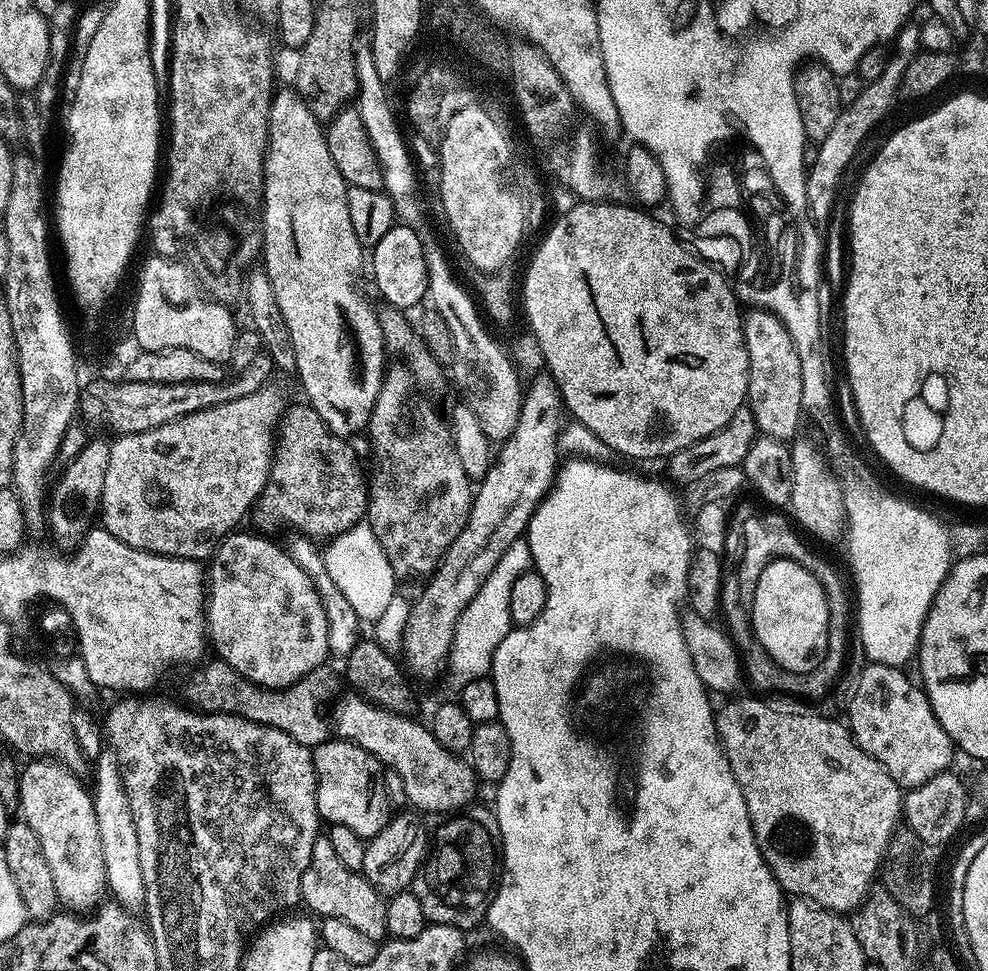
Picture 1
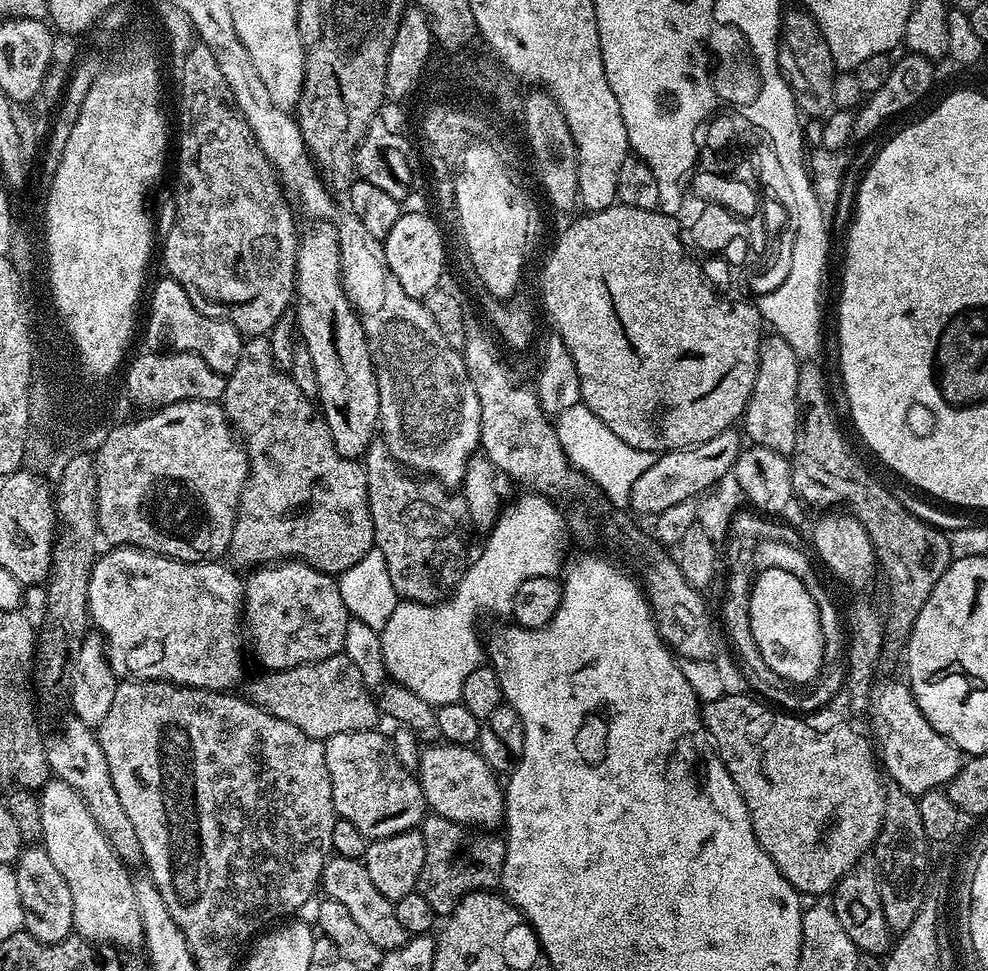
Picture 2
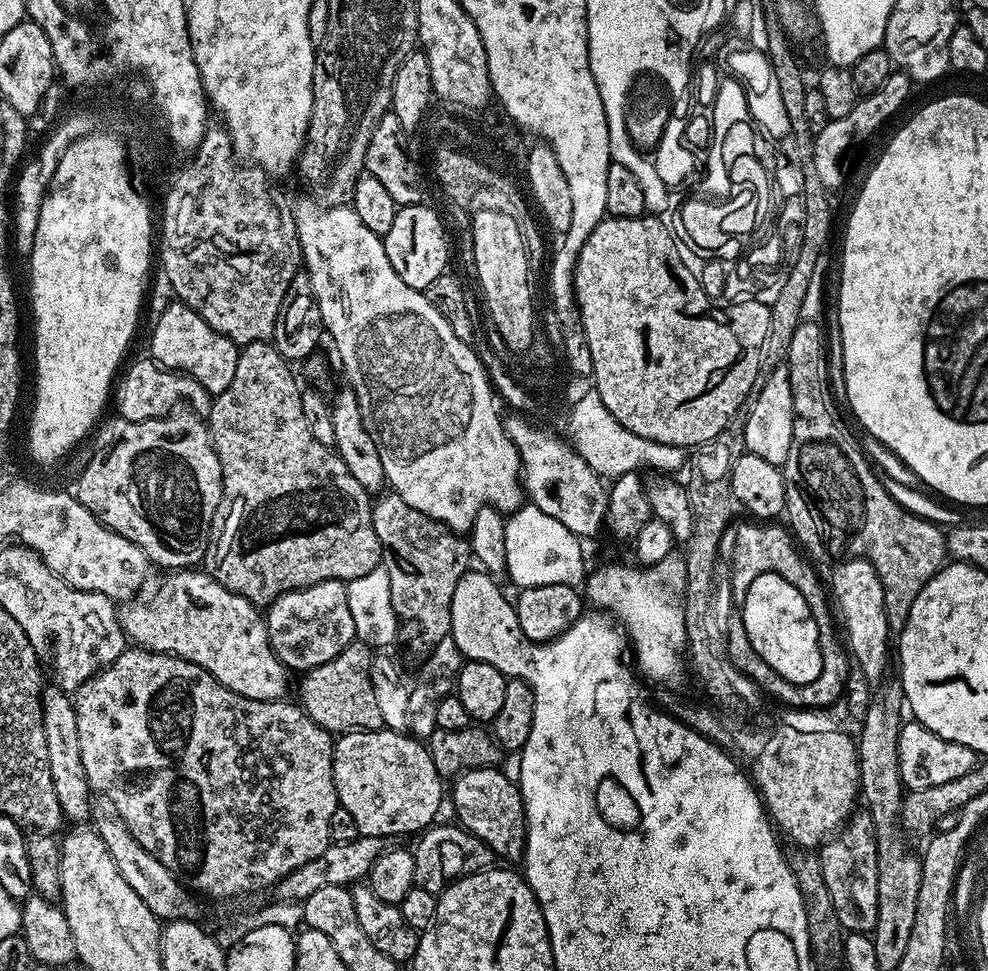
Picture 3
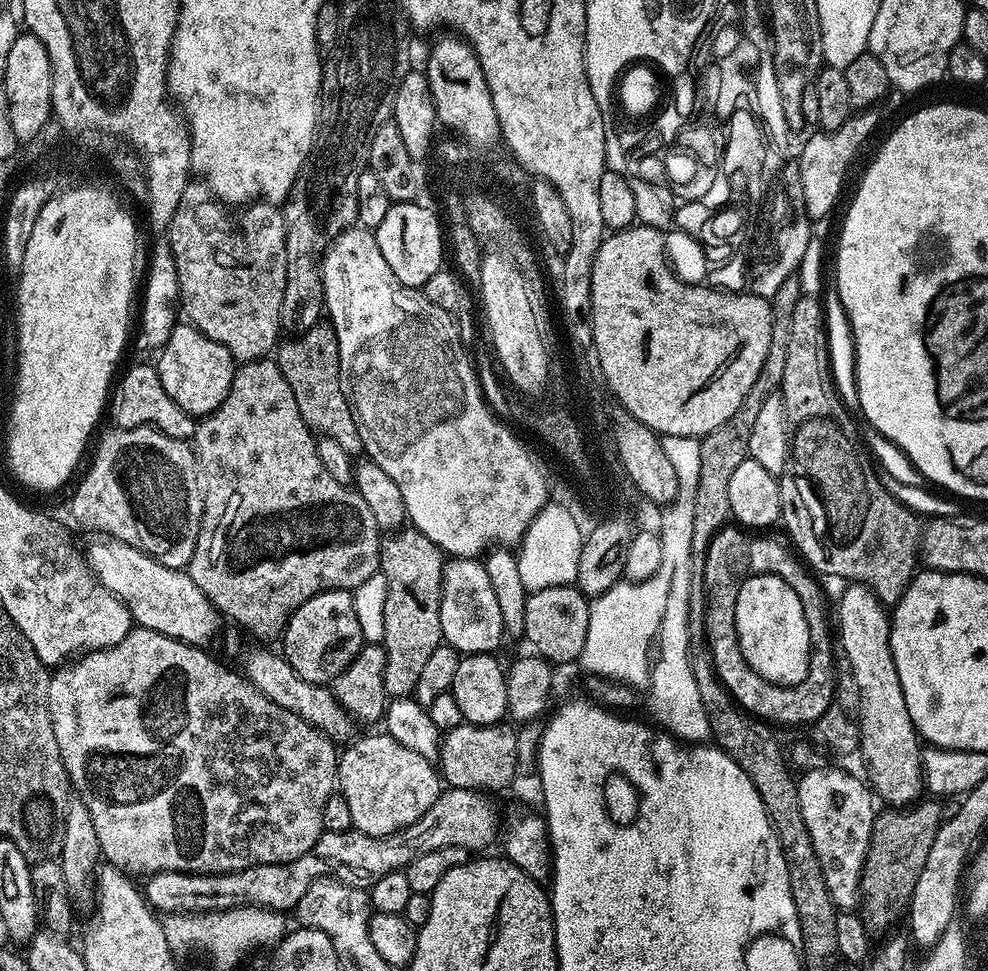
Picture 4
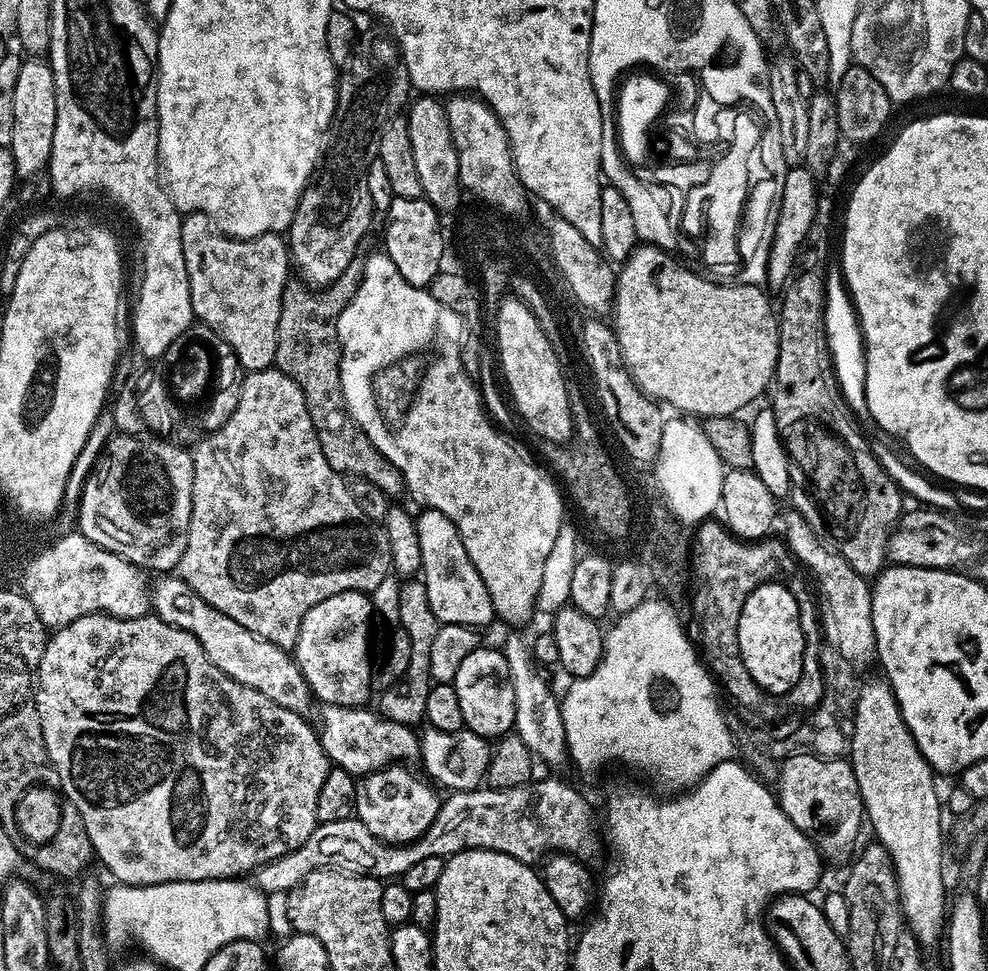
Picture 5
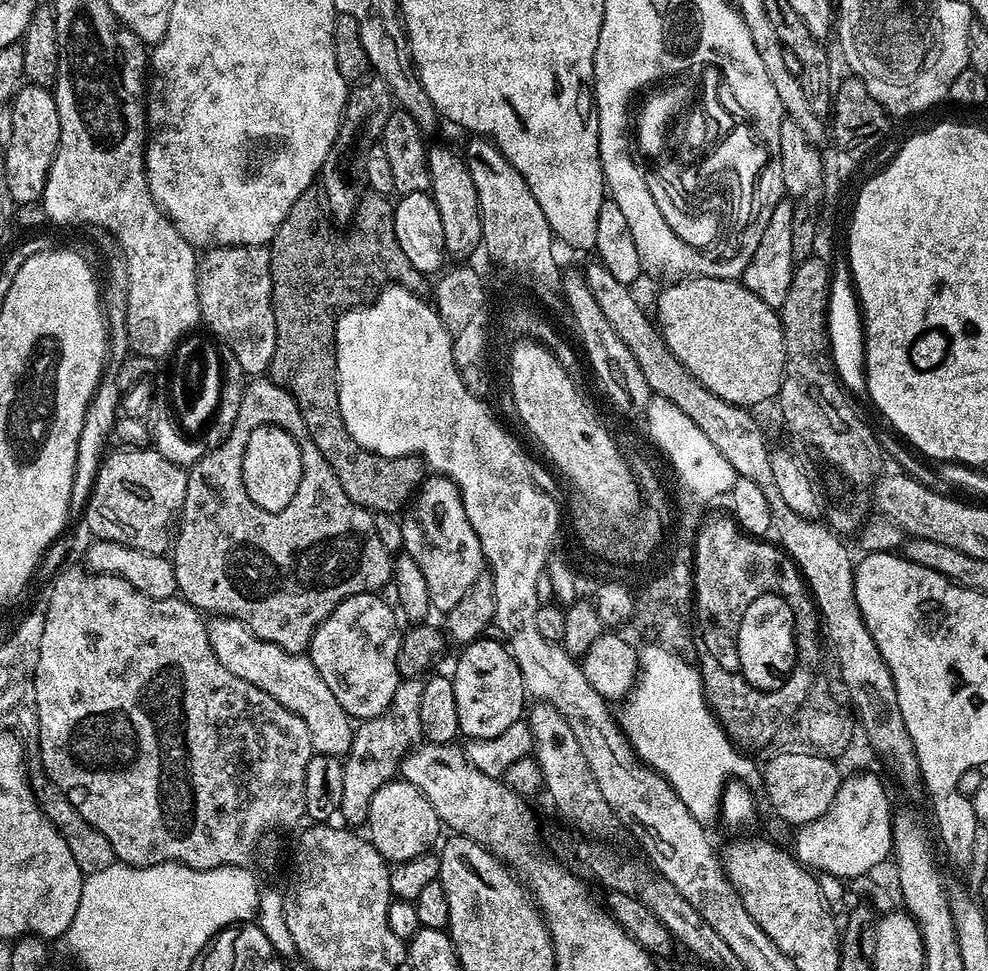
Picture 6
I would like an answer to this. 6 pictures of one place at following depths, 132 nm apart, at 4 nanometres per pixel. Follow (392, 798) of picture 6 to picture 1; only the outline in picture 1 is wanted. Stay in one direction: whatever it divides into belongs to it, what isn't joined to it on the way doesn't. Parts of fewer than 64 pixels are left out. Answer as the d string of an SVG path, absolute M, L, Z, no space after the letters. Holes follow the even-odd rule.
M329 738L315 745L314 759L321 817L329 825L350 826L350 830L354 830L354 834L359 836L377 836L394 816L394 810L388 805L388 784L384 781L385 765L353 740L339 738Z

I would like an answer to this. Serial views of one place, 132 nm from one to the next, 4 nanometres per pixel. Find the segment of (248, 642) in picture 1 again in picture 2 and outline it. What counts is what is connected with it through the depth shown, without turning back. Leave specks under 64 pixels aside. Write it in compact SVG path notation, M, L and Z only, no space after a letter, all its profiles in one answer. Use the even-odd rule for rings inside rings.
M277 562L261 566L249 576L252 577L243 581L242 624L246 629L247 643L248 640L252 643L252 652L260 659L261 669L281 672L299 664L316 664L343 649L350 615L343 604L339 583L329 573L319 572L309 564Z

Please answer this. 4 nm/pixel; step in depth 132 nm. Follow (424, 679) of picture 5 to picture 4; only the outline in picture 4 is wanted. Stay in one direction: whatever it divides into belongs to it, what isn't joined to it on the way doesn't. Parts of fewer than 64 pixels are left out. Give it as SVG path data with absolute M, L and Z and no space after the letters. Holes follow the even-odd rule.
M405 526L400 531L383 537L380 546L379 573L386 578L385 636L386 654L384 689L390 698L408 698L415 693L418 678L434 648L442 643L442 578L445 553L426 534L414 527Z

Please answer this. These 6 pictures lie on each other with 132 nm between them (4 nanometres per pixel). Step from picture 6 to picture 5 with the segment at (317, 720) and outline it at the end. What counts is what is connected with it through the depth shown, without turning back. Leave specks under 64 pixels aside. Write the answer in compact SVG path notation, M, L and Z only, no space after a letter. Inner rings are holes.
M179 575L161 576L164 577L157 584L155 581L150 588L150 608L155 615L170 622L170 626L178 626L194 634L202 650L206 650L210 662L214 662L214 666L218 666L222 674L234 678L234 682L250 686L258 690L258 694L266 694L266 698L278 702L278 706L286 710L302 717L309 715L308 707L314 704L314 697L291 651L274 646L274 642L246 630L246 626L234 622L234 618L226 618L222 610L214 610L214 606L194 594Z

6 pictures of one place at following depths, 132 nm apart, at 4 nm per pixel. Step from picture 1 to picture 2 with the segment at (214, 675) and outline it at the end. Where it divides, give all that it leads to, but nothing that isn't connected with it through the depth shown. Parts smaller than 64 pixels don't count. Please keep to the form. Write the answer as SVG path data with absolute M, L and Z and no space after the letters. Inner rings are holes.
M337 654L316 664L299 664L281 672L264 670L259 674L243 685L244 699L282 718L282 722L290 722L290 726L298 726L302 734L315 740L323 742L334 734L366 732L377 727L377 701L348 656Z

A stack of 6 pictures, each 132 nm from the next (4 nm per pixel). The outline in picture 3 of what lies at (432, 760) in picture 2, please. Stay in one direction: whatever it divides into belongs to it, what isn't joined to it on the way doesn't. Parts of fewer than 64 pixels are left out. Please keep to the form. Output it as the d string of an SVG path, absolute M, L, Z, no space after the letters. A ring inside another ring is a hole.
M496 766L475 768L469 772L461 772L450 784L450 804L456 811L455 819L459 827L470 834L474 834L501 861L519 861L524 855L524 839L526 826L524 825L524 803L520 793L519 783L512 780Z

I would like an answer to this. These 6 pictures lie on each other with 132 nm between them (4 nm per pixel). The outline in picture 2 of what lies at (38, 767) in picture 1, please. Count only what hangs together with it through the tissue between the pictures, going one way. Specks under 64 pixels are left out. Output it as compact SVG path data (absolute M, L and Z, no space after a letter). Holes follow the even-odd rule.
M52 778L39 789L38 799L42 810L42 847L50 854L54 866L58 866L62 878L66 878L70 898L74 898L75 935L100 946L139 949L144 931L132 890L133 877L128 877L129 869L110 846L106 834L98 830L98 822L90 818L90 810L86 810L78 790L65 780Z

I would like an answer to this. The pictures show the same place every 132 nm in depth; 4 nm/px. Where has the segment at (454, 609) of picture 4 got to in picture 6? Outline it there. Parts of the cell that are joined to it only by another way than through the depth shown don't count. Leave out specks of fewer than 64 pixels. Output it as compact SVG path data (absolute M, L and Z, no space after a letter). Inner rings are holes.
M432 474L429 477L429 480L427 477L421 483L410 507L403 513L400 540L404 544L403 551L412 556L414 562L418 562L418 566L422 566L422 572L426 574L426 584L430 590L432 608L436 610L441 608L441 613L447 614L455 607L459 599L470 590L470 586L474 585L480 572L485 571L486 561L478 534L464 509L460 489L447 476Z

